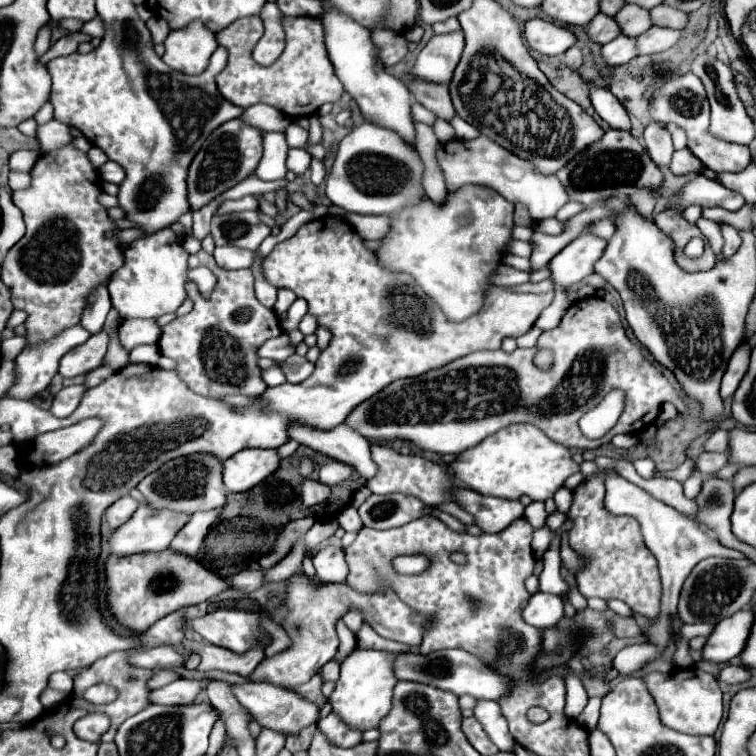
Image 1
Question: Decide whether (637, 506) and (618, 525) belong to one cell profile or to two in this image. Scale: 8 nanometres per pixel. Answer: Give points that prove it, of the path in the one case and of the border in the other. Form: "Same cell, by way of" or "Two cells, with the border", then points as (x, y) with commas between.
Two cells, with the border (603, 474), (603, 484), (606, 488), (604, 505), (614, 515), (634, 516), (639, 521), (644, 542), (653, 553), (653, 556), (657, 558), (662, 592)

